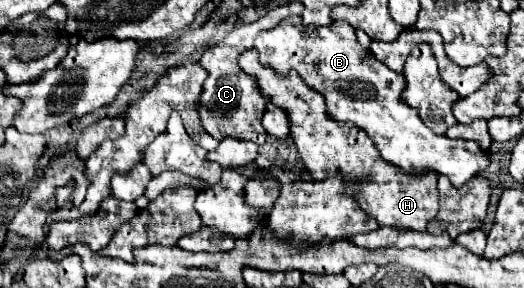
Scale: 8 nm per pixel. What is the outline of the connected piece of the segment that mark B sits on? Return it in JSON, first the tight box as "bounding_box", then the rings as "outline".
{"bounding_box":[254,16,490,186],"outline":[[[299,16],[287,18],[276,28],[258,34],[254,48],[260,52],[260,62],[272,66],[278,74],[296,70],[308,86],[324,94],[328,112],[334,120],[354,122],[366,130],[384,160],[406,172],[412,172],[412,168],[434,168],[438,174],[448,176],[456,186],[488,168],[490,152],[482,150],[478,142],[450,140],[448,136],[438,136],[424,126],[416,108],[402,102],[402,92],[406,88],[404,74],[392,72],[388,66],[378,62],[372,52],[362,48],[356,40],[356,30],[348,22],[334,22],[330,26],[299,26],[298,19]]]}

